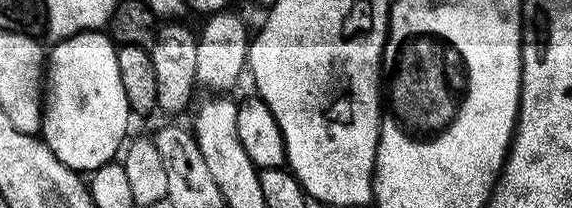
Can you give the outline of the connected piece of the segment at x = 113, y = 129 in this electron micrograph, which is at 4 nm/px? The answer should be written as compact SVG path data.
M102 30L68 36L52 47L48 56L50 94L47 93L42 110L40 134L48 149L67 168L88 174L109 163L108 154L119 153L132 119L119 77L117 47Z

